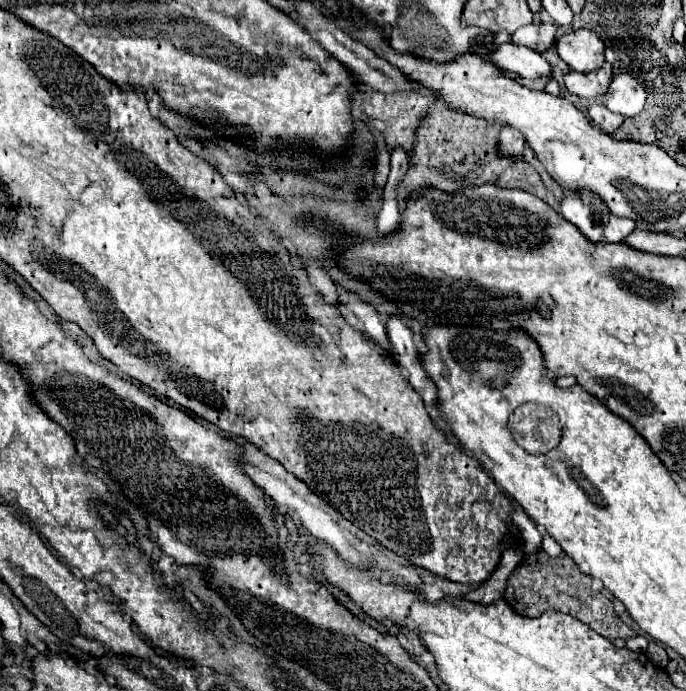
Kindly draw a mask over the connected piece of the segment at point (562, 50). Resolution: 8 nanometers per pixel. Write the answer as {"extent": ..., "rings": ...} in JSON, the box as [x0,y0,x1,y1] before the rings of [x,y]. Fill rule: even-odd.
{"extent":[555,28,605,72],"rings":[[[587,28],[569,30],[561,34],[555,46],[557,46],[557,54],[571,70],[581,70],[581,72],[595,70],[599,68],[599,64],[605,62],[603,40]]]}

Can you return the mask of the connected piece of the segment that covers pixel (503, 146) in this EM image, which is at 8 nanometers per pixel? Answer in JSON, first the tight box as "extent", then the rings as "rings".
{"extent":[499,128,523,158],"rings":[[[501,128],[499,132],[499,156],[507,156],[507,158],[519,158],[523,154],[523,138],[519,136],[519,132],[511,132],[511,128]]]}

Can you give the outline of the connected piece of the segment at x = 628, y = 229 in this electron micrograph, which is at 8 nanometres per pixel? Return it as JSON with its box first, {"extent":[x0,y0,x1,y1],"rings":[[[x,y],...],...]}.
{"extent":[605,216,635,242],"rings":[[[611,216],[609,224],[605,226],[605,240],[607,242],[621,242],[625,240],[625,236],[629,236],[635,230],[635,222],[627,220],[627,218],[617,218]]]}

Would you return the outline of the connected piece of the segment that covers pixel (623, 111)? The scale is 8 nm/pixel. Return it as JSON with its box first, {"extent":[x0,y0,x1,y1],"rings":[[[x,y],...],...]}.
{"extent":[605,74,647,118],"rings":[[[621,74],[611,82],[605,106],[615,114],[631,118],[643,110],[645,96],[647,96],[645,90],[637,84],[635,78],[631,78],[629,74]]]}

